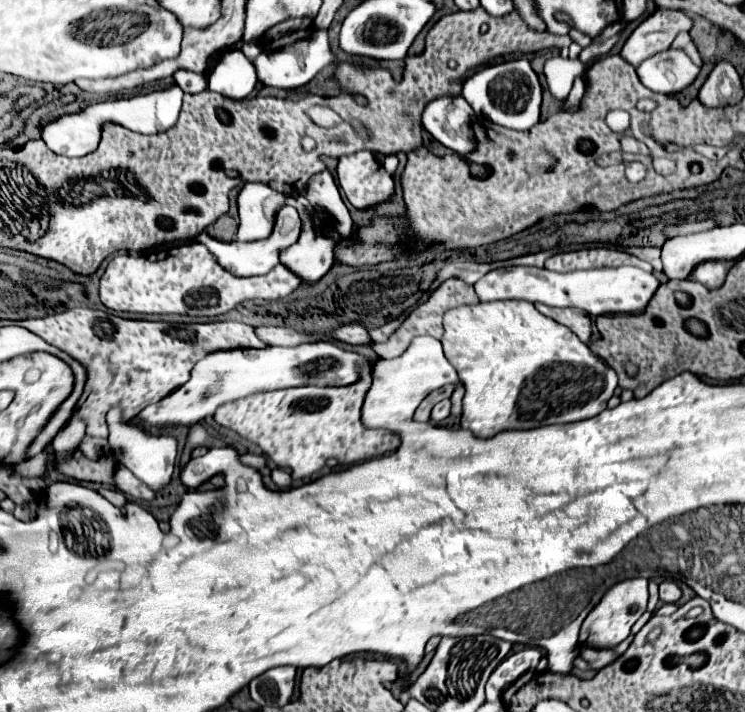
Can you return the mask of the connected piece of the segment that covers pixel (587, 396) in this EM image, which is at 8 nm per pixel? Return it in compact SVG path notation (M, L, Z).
M495 301L495 303L477 303L477 305L455 307L449 313L445 313L445 335L443 335L441 343L445 349L445 357L457 369L459 379L465 387L461 427L469 429L475 437L481 437L481 439L489 439L489 437L493 437L501 431L509 431L509 429L537 429L537 427L555 425L555 423L573 423L573 421L581 421L581 419L591 419L607 409L607 401L613 397L613 391L617 389L617 373L601 357L597 357L573 331L569 331L567 327L559 325L557 321L541 315L535 309L535 305L527 303L527 301Z

